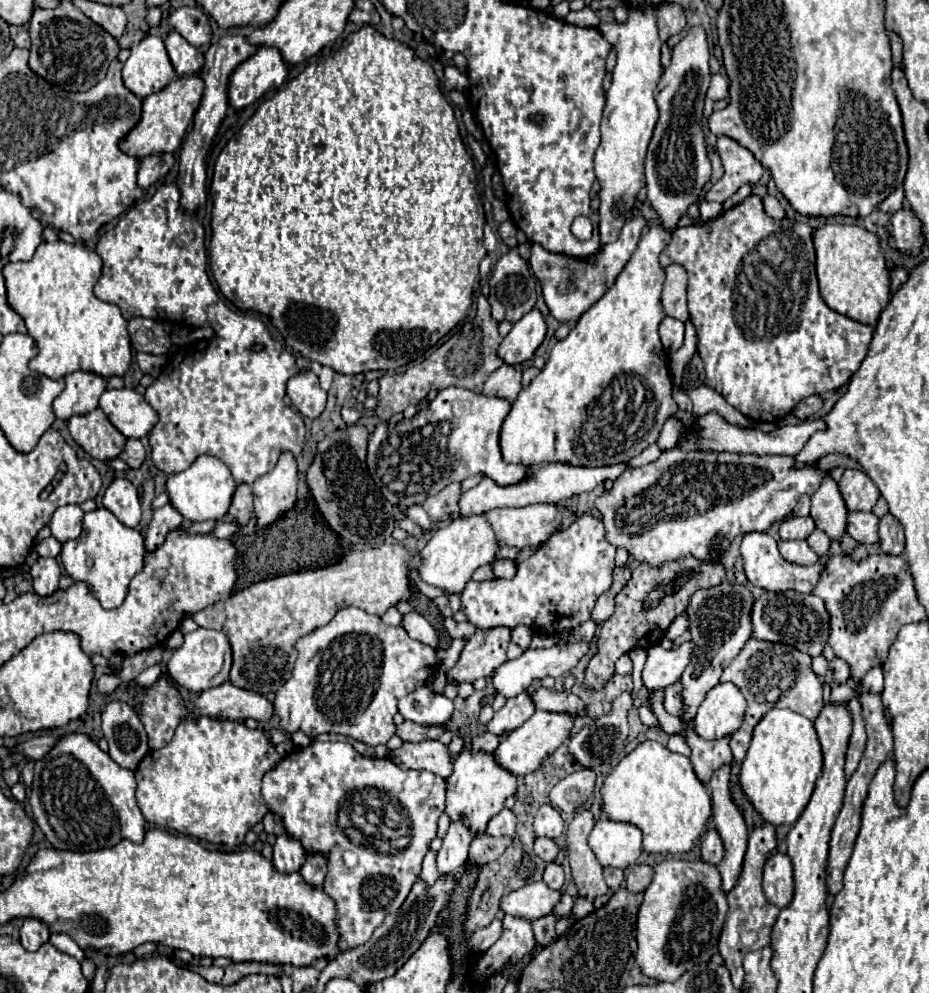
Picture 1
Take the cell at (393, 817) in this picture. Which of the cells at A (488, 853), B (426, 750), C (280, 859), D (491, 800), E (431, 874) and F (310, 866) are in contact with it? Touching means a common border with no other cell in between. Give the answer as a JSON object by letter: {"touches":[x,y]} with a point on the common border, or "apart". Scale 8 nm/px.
{"A":"apart","B":{"touches":[415,769]},"C":{"touches":[298,840]},"D":{"touches":[445,794]},"E":{"touches":[422,863]},"F":{"touches":[327,863]}}

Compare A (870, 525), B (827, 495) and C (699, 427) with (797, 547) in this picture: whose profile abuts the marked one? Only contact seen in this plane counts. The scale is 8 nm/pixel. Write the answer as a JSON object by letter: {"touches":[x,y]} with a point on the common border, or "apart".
{"A":"apart","B":"apart","C":"apart"}

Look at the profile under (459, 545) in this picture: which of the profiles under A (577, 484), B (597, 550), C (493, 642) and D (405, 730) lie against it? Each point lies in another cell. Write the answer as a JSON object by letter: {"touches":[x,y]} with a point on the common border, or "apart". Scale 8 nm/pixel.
{"A":{"touches":[470,515]},"B":{"touches":[465,586]},"C":"apart","D":"apart"}

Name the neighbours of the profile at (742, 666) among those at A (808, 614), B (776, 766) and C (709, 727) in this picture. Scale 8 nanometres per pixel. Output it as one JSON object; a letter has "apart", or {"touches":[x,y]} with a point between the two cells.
{"A":{"touches":[784,644]},"B":{"touches":[763,716]},"C":{"touches":[743,697]}}

